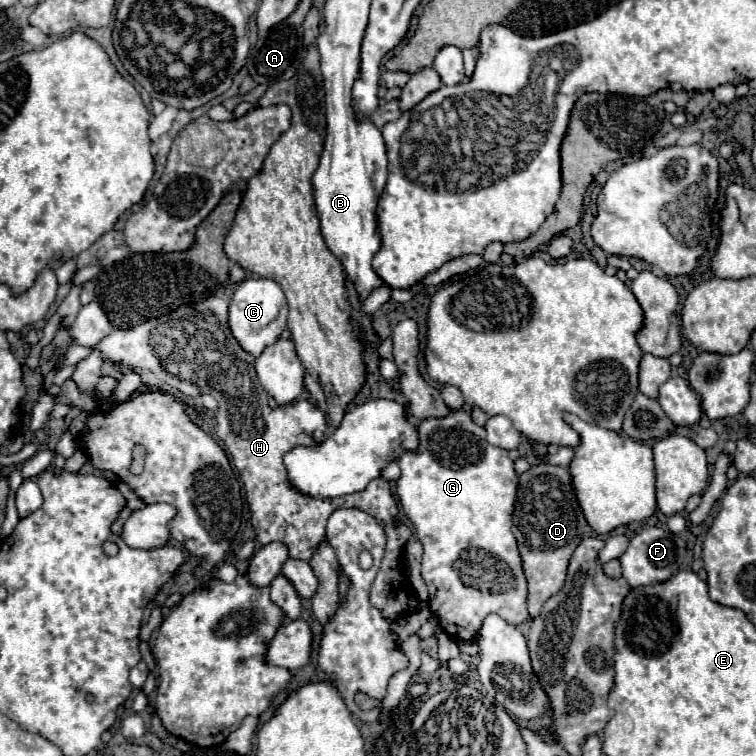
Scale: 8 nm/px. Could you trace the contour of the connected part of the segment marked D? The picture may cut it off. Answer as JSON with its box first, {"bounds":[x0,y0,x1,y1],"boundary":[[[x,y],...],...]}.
{"bounds":[513,462,587,618],"boundary":[[[541,462],[519,476],[517,500],[513,510],[513,534],[517,538],[529,588],[527,610],[531,618],[535,618],[541,612],[543,604],[563,588],[569,558],[577,544],[583,540],[585,532],[587,522],[577,504],[571,486],[571,474],[567,468]]]}

